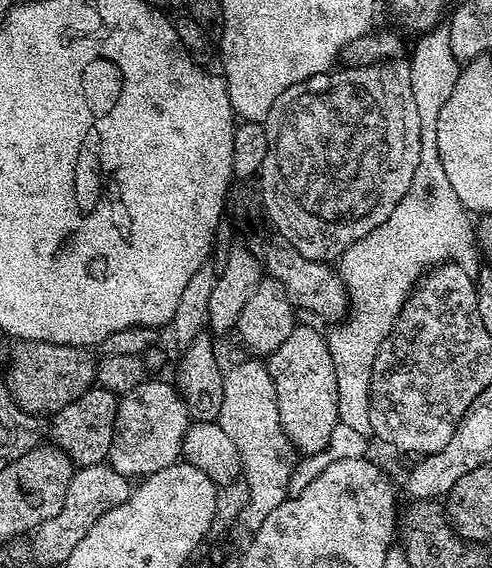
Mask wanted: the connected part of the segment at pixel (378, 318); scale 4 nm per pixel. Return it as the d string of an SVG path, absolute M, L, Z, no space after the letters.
M438 23L433 29L423 31L414 46L414 51L408 57L410 68L410 83L412 84L412 97L416 99L416 113L420 116L420 164L416 164L416 176L412 176L412 184L408 192L396 204L392 216L384 220L372 232L368 232L356 244L352 244L342 253L340 259L340 273L342 282L348 291L348 321L338 324L328 334L332 361L336 368L336 381L339 388L339 423L349 433L355 436L370 434L370 385L372 384L372 364L384 344L384 340L392 332L400 312L404 308L411 290L418 285L420 279L429 271L426 262L434 258L434 250L418 250L414 242L422 242L418 234L426 230L426 218L450 218L450 206L458 206L460 196L452 188L448 181L448 175L444 172L444 164L440 164L440 152L436 148L436 116L440 116L440 108L444 100L452 94L452 88L458 79L460 59L452 52L451 32L449 23Z

